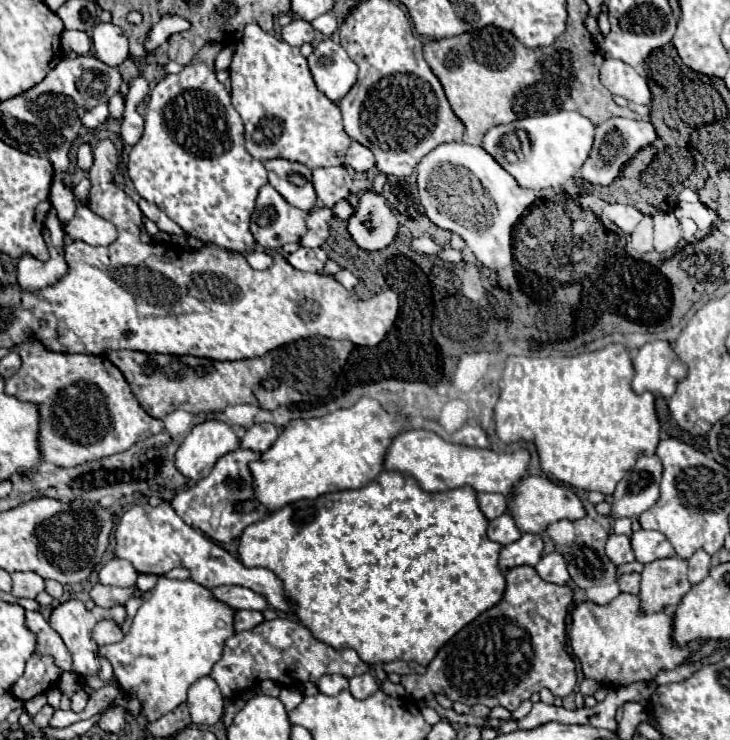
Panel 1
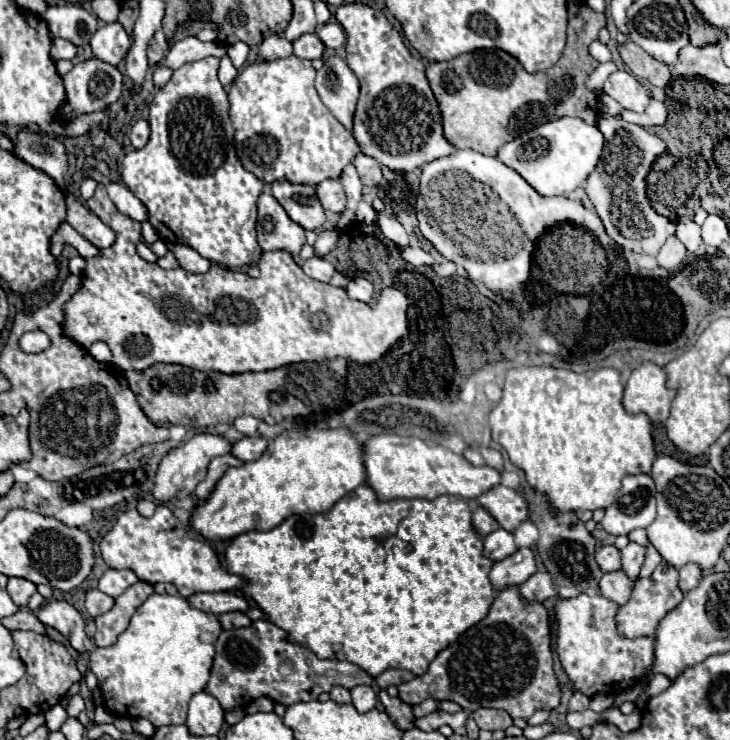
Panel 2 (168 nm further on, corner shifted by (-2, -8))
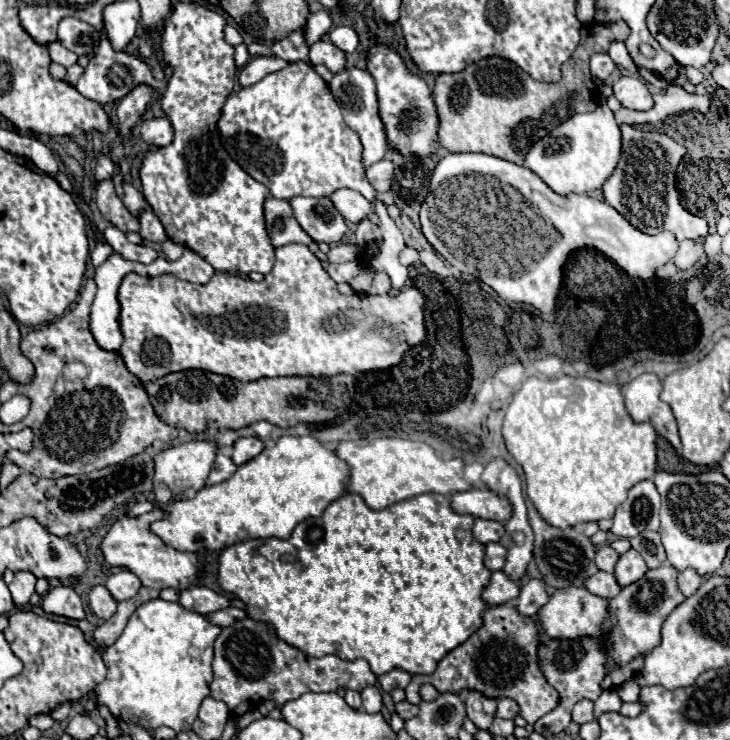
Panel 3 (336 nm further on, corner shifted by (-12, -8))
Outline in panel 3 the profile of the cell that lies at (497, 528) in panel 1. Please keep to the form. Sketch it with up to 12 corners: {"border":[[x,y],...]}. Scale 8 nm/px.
{"border":[[486,544],[484,564],[490,572],[502,570],[504,546]]}

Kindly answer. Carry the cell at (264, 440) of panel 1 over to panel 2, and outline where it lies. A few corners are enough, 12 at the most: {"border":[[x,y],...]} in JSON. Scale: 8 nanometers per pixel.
{"border":[[262,436],[232,444],[232,454],[244,462],[258,460],[268,446]]}

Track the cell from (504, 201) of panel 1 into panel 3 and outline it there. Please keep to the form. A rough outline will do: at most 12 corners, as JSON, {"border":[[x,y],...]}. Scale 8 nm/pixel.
{"border":[[446,154],[426,240],[508,302],[554,312],[590,244],[652,280],[678,250],[526,166]]}

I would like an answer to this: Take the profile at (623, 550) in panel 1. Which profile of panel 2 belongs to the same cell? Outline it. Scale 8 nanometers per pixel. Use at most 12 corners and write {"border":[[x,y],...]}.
{"border":[[602,546],[596,562],[604,572],[622,570],[620,550]]}

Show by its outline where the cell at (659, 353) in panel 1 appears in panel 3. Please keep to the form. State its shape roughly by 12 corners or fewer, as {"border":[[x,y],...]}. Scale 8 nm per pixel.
{"border":[[642,374],[624,386],[634,422],[650,422],[682,454],[676,418],[660,402],[660,378]]}

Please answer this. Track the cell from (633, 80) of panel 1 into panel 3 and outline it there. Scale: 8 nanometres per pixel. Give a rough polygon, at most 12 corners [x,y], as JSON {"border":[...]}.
{"border":[[622,76],[612,92],[624,108],[650,110],[648,86],[636,76]]}

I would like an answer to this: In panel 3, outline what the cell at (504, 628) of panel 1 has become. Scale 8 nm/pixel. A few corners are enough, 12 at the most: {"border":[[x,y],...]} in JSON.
{"border":[[510,604],[404,688],[512,698],[534,724],[560,696],[538,666],[536,624]]}

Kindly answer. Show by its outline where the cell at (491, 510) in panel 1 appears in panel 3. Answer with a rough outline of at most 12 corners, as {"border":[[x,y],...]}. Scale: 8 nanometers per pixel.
{"border":[[476,518],[472,534],[480,544],[498,542],[504,526]]}

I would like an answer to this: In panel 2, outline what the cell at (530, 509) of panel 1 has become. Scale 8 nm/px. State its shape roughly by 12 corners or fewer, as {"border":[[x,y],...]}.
{"border":[[502,484],[482,494],[482,504],[508,532],[530,518],[528,502]]}

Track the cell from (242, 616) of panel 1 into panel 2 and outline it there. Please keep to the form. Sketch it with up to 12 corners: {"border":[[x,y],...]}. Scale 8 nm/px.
{"border":[[244,612],[218,616],[224,630],[248,628],[252,620]]}

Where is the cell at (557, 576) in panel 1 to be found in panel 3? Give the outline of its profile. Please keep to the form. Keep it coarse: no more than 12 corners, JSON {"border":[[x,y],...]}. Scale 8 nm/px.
{"border":[[524,580],[516,610],[534,616],[548,594],[542,580]]}

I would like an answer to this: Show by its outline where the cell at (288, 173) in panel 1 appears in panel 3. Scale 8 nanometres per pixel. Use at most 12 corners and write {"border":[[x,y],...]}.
{"border":[[296,196],[290,206],[314,242],[348,232],[330,198]]}

